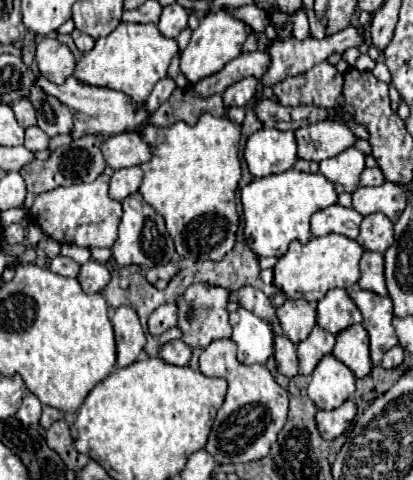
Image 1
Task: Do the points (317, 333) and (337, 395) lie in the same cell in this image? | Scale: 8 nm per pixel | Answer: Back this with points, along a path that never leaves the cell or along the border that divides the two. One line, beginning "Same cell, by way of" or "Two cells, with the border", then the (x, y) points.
Two cells, with the border (308, 378), (311, 377), (311, 375), (314, 373), (316, 366), (318, 366), (318, 362), (320, 362), (320, 360), (322, 360), (324, 356), (332, 354)

